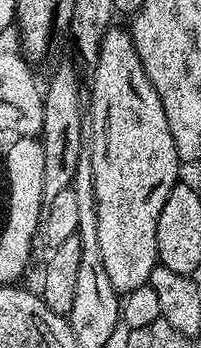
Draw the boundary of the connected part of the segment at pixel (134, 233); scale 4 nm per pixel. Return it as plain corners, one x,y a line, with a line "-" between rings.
118,25
108,30
100,45
100,57
93,68
95,76
89,87
89,150
91,152
93,185
97,201
97,237
101,245
101,261
105,261
105,270
113,289
126,293
141,285
150,283
153,269
159,263
157,253
157,217
176,183
180,182
179,167
181,160
177,145
173,145
173,133
169,133
169,120
153,89
153,81
137,57
137,49
131,40
130,30
123,31

